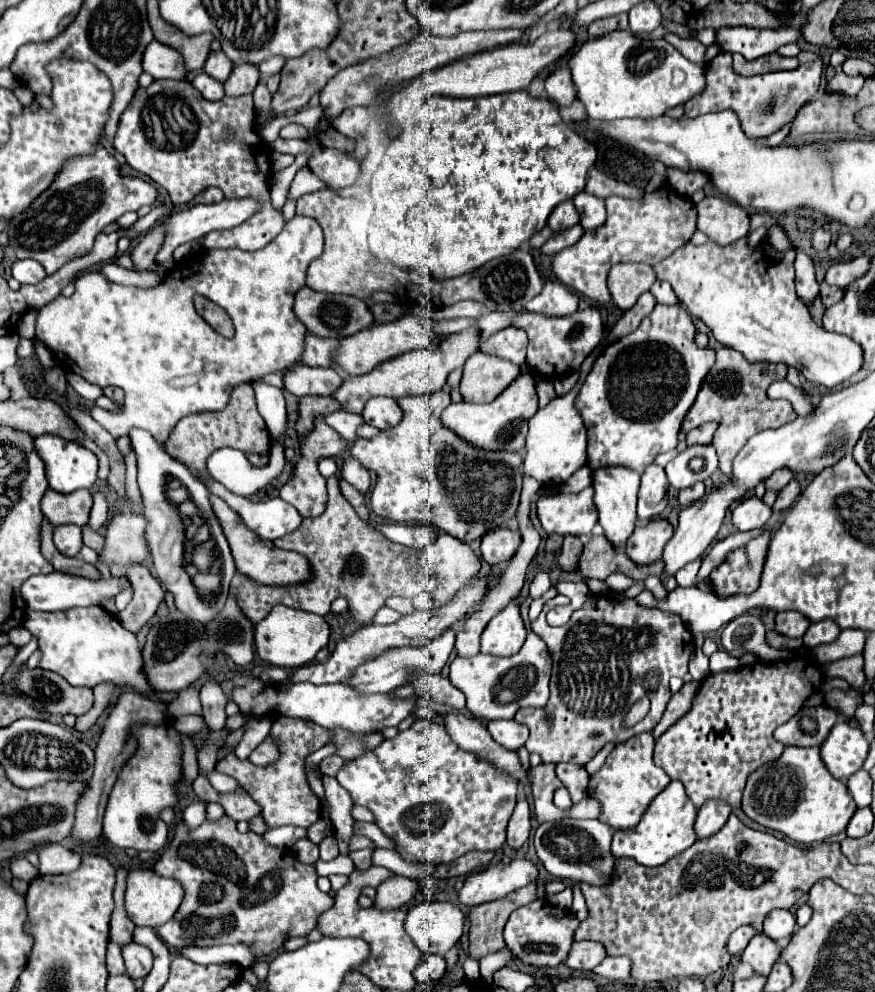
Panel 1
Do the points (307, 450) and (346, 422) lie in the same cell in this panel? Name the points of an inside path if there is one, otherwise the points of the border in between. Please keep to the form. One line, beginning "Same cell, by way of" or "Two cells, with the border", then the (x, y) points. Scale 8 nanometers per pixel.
Two cells, with the border (319, 418), (323, 424), (332, 428), (333, 432), (336, 432), (341, 440), (346, 440), (348, 445)

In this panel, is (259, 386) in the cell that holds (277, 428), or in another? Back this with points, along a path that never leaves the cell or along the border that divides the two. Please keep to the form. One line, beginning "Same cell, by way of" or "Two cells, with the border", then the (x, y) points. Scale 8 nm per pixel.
Same cell, by way of (270, 407)

